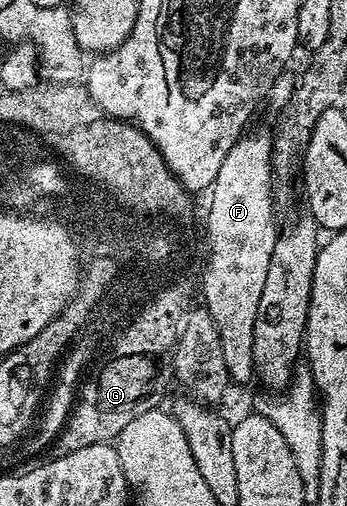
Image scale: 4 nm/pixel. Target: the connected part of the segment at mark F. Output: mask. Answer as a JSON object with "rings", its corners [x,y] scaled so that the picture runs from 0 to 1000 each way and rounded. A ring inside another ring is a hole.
{"rings":[[[729,259],[697,267],[683,287],[660,294],[620,364],[602,374],[597,522],[579,540],[579,591],[631,652],[637,706],[648,706],[654,747],[669,759],[726,755],[735,739],[729,642],[798,470],[781,326],[787,275],[758,259]]]}

